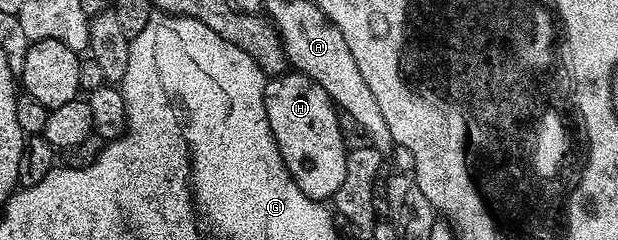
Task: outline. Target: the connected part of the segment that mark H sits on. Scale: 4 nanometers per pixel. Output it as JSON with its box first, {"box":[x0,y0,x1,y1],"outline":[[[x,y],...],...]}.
{"box":[264,71,348,202],"outline":[[[297,71],[274,75],[266,82],[264,107],[276,147],[300,191],[313,201],[329,202],[344,183],[348,144],[342,138],[339,110],[324,87]]]}

